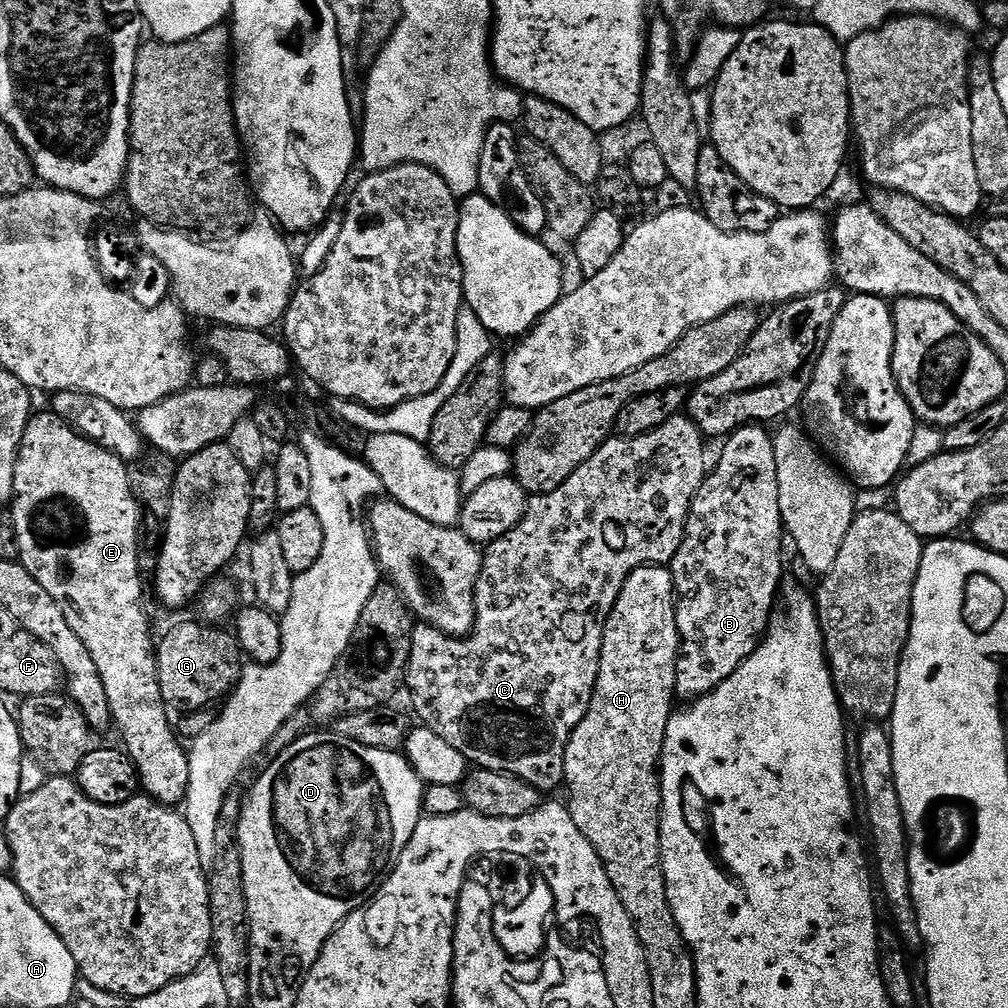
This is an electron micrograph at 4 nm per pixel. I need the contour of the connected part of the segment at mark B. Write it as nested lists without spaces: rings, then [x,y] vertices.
[[[747,424],[723,441],[720,465],[705,475],[704,484],[688,511],[684,541],[670,565],[677,594],[676,621],[680,635],[680,655],[676,658],[676,696],[684,702],[699,700],[708,692],[713,692],[760,645],[774,615],[772,603],[775,600],[777,603],[785,579],[786,533],[778,502],[774,446],[772,436],[766,429],[758,424]]]

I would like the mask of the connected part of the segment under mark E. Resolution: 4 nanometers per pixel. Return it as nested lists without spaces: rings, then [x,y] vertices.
[[[45,410],[45,412],[37,411],[29,420],[26,430],[24,431],[24,437],[20,443],[20,449],[18,450],[18,462],[16,463],[16,469],[14,470],[14,490],[12,491],[12,502],[10,505],[10,511],[12,513],[12,521],[14,522],[14,530],[16,531],[16,537],[18,538],[18,550],[20,551],[19,563],[26,566],[26,570],[30,570],[30,574],[34,574],[34,578],[38,578],[38,586],[42,586],[42,590],[46,590],[46,594],[50,594],[50,598],[54,598],[54,602],[58,602],[58,606],[62,606],[62,614],[66,614],[66,622],[70,622],[70,630],[74,630],[74,634],[78,634],[78,638],[82,638],[82,643],[86,645],[86,650],[90,650],[90,658],[94,658],[94,666],[98,666],[98,674],[102,674],[102,686],[106,686],[106,698],[110,698],[110,710],[112,711],[112,722],[115,731],[120,731],[120,736],[124,739],[122,743],[123,751],[128,753],[128,757],[134,762],[136,767],[136,775],[140,778],[140,788],[143,789],[147,795],[152,799],[157,800],[159,804],[167,804],[169,806],[176,806],[183,801],[184,797],[188,794],[188,783],[190,782],[190,766],[188,765],[188,754],[185,745],[180,745],[176,741],[176,736],[172,733],[172,724],[168,721],[168,715],[170,715],[169,709],[166,707],[164,699],[162,698],[162,692],[160,690],[160,683],[158,682],[158,666],[156,665],[156,648],[154,647],[154,640],[152,644],[152,636],[148,633],[148,616],[144,613],[144,604],[140,599],[144,596],[144,584],[142,575],[139,572],[138,566],[138,552],[141,542],[141,529],[142,519],[138,502],[135,501],[134,494],[131,493],[130,488],[130,468],[125,461],[120,460],[114,453],[108,452],[104,448],[100,448],[97,444],[87,440],[86,437],[81,436],[76,429],[71,428],[62,418],[58,418],[55,412],[51,410]]]

